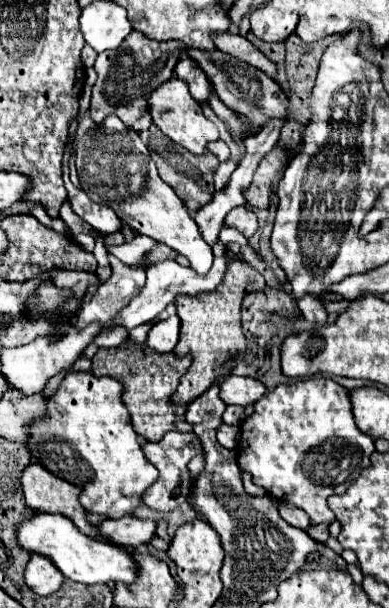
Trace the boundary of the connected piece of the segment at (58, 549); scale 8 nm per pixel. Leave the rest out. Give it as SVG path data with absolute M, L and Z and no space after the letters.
M37 513L33 519L21 523L17 527L19 545L31 553L39 553L49 557L57 569L71 581L79 583L133 583L139 573L139 565L133 559L133 553L125 547L111 545L101 539L93 539L83 535L67 517L51 515L51 513Z

